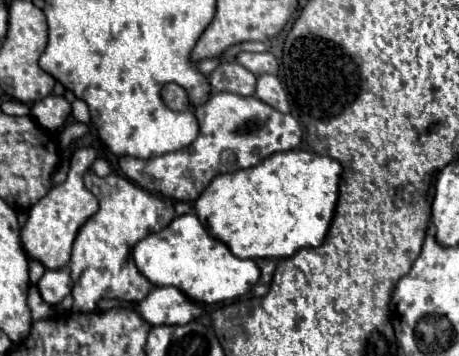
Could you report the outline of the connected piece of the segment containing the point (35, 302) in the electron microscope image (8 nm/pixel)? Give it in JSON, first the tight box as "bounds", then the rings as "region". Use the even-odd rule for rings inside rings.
{"bounds":[27,285,53,321],"region":[[[31,285],[28,290],[27,304],[31,310],[33,321],[49,319],[53,317],[53,308],[43,301],[37,286]]]}

